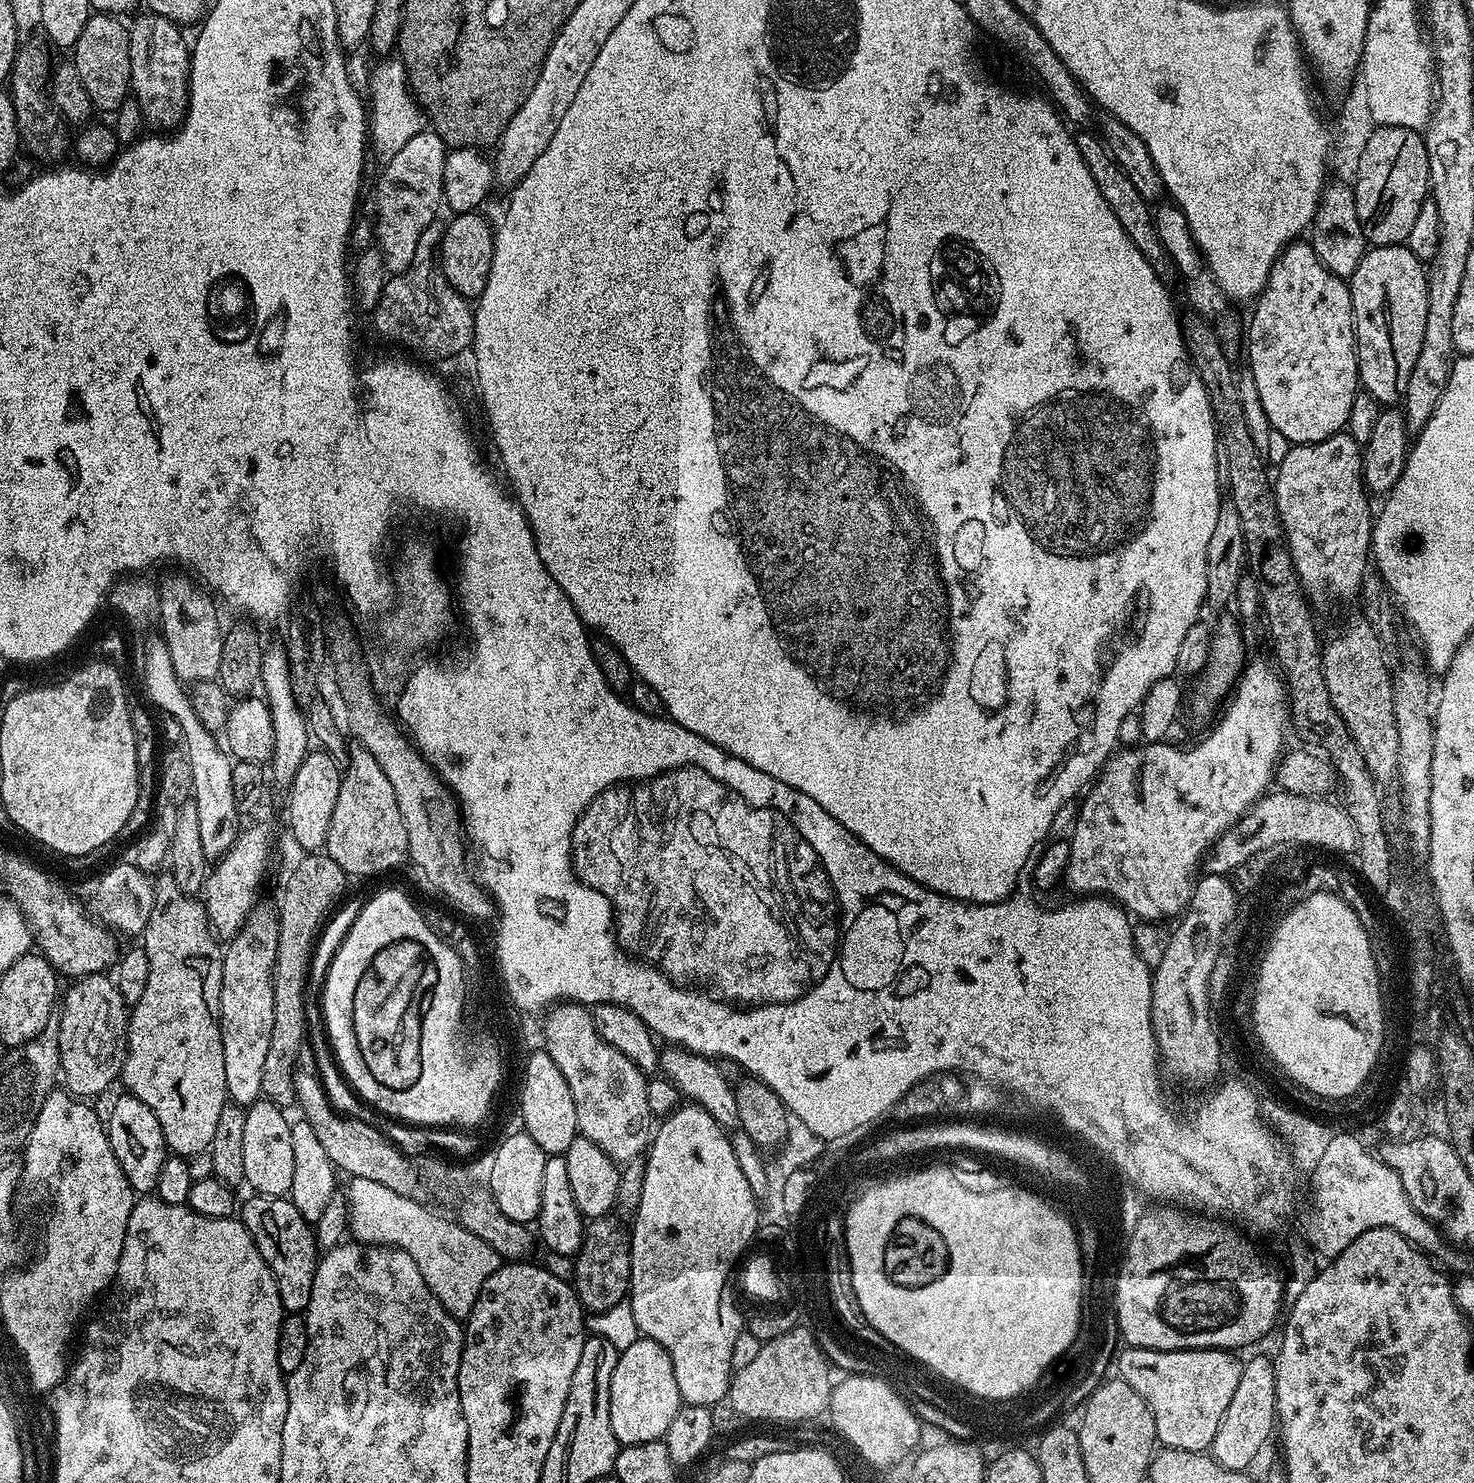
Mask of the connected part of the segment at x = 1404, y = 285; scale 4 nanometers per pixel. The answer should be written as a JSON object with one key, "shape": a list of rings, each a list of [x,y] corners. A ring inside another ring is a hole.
{"shape":[[[1382,244],[1369,247],[1364,257],[1358,262],[1358,270],[1354,270],[1350,278],[1350,287],[1352,289],[1352,323],[1356,330],[1356,358],[1364,356],[1364,360],[1396,360],[1396,384],[1400,384],[1400,380],[1404,380],[1404,368],[1408,368],[1408,364],[1413,364],[1412,356],[1418,356],[1418,350],[1422,350],[1422,334],[1426,330],[1428,310],[1428,273],[1425,261],[1419,260],[1404,244]]]}

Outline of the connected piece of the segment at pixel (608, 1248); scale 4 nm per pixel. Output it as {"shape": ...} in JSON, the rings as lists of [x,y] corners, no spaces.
{"shape":[[[615,1215],[597,1216],[584,1229],[584,1241],[574,1257],[575,1268],[571,1283],[576,1297],[589,1313],[610,1310],[629,1295],[632,1282],[632,1241],[627,1227],[619,1224]]]}

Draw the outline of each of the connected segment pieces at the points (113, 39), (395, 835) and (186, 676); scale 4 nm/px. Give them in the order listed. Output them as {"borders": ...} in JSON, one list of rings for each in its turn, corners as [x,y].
{"borders":[[[[96,12],[89,16],[86,26],[82,26],[82,35],[74,49],[74,63],[81,78],[82,86],[89,95],[93,109],[112,112],[124,104],[124,99],[129,99],[132,86],[132,67],[130,66],[130,38],[128,37],[129,25],[123,24],[121,17],[107,12]]],[[[358,742],[348,744],[349,766],[340,777],[338,802],[334,802],[334,814],[330,814],[330,830],[326,855],[349,877],[376,876],[379,872],[388,872],[400,863],[408,860],[408,839],[406,826],[402,822],[402,810],[398,810],[398,798],[394,798],[394,786],[390,786],[390,778],[386,778],[382,766],[374,762],[374,758]]],[[[180,575],[184,576],[168,576],[164,581],[159,581],[158,623],[170,650],[170,662],[174,662],[174,674],[178,674],[185,685],[191,686],[219,677],[225,629],[220,628],[220,616],[212,605],[213,597],[191,575]]]]}

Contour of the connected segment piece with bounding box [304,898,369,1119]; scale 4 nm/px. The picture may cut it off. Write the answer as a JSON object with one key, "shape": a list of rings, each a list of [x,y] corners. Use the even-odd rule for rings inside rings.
{"shape":[[[352,898],[344,906],[343,904],[329,917],[325,926],[321,929],[320,935],[317,937],[317,942],[313,947],[312,958],[309,960],[308,978],[305,981],[304,988],[304,1009],[306,1010],[307,1026],[306,1033],[308,1039],[309,1049],[312,1048],[314,1056],[315,1071],[320,1077],[320,1082],[324,1086],[324,1090],[328,1096],[328,1100],[333,1104],[339,1103],[340,1095],[343,1094],[342,1100],[344,1102],[343,1111],[352,1118],[367,1119],[369,1117],[369,1109],[363,1104],[363,1101],[351,1091],[348,1091],[348,1083],[340,1071],[339,1065],[332,1054],[331,1044],[328,1043],[328,1035],[326,1035],[326,1027],[324,1025],[324,1016],[322,1015],[321,994],[327,972],[331,966],[333,956],[338,952],[344,938],[349,934],[350,929],[353,928],[354,922],[357,920],[358,914],[363,908],[363,899]]]}

